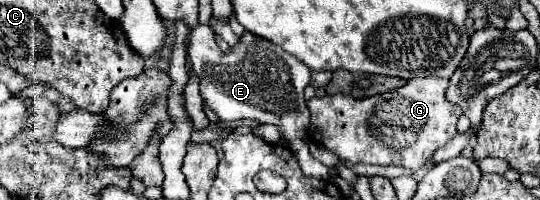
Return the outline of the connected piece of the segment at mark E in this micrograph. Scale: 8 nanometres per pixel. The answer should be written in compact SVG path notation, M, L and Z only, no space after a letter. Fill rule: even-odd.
M199 24L191 29L189 55L193 57L193 71L199 77L199 93L203 103L223 121L253 119L257 123L273 123L281 129L289 141L303 173L315 179L327 179L329 167L311 157L305 141L309 125L309 109L305 105L303 89L311 81L311 69L297 57L289 55L281 47L253 33L243 33L241 41L228 53L222 53L215 34L207 25Z

